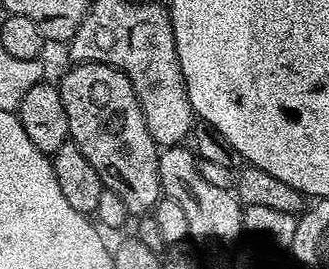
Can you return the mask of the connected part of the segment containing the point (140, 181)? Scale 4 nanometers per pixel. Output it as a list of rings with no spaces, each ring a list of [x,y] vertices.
[[[81,62],[71,68],[58,82],[66,108],[69,139],[90,160],[104,189],[114,192],[126,204],[129,215],[147,215],[155,210],[162,197],[158,176],[160,156],[130,80],[118,68],[101,62]]]

